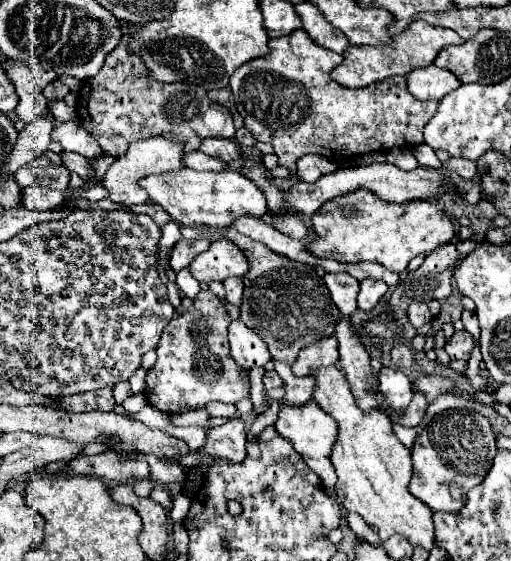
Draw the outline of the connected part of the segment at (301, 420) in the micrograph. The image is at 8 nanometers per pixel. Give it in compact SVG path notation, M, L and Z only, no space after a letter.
M280 402L278 420L274 422L274 428L294 446L294 450L304 458L308 468L320 476L322 484L326 488L334 488L336 472L330 462L330 450L332 442L336 442L336 422L328 414L324 414L324 410L320 410L320 406L316 406L314 402L306 402L304 406L290 406L286 402Z

